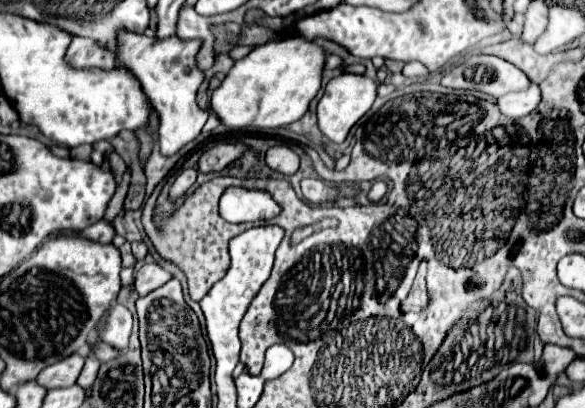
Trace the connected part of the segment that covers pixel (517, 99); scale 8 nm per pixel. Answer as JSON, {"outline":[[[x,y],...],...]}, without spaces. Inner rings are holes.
{"outline":[[[531,82],[531,86],[527,90],[505,94],[497,102],[499,102],[499,108],[503,110],[503,114],[519,118],[519,116],[531,114],[535,110],[535,106],[539,104],[539,98],[541,98],[539,86],[535,82]]]}

